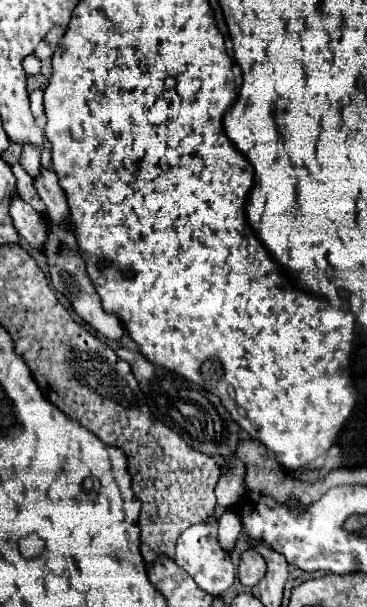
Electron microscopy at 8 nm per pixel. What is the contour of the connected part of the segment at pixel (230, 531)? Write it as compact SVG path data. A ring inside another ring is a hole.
M227 511L219 517L219 545L223 547L223 551L231 553L235 549L235 543L237 543L237 537L241 535L241 521L237 519L237 513L235 511Z

